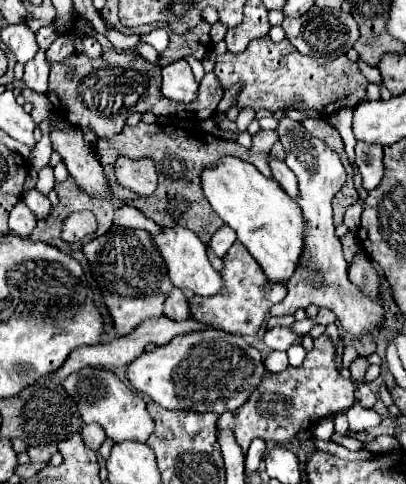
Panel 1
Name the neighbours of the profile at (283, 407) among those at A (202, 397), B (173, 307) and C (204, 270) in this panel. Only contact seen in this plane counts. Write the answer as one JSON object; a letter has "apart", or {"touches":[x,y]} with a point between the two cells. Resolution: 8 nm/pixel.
{"A":{"touches":[247,398]},"B":"apart","C":"apart"}

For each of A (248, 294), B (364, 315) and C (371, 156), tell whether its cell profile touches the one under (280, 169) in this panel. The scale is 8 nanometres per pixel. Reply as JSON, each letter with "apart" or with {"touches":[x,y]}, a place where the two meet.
{"A":"apart","B":{"touches":[295,177]},"C":"apart"}

